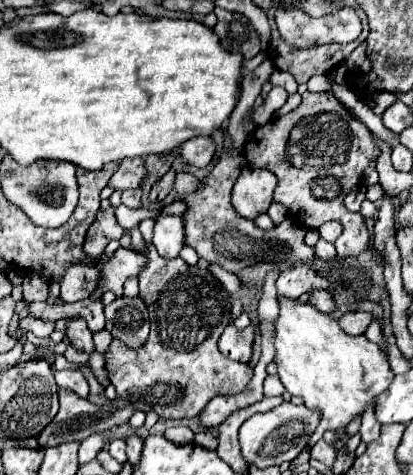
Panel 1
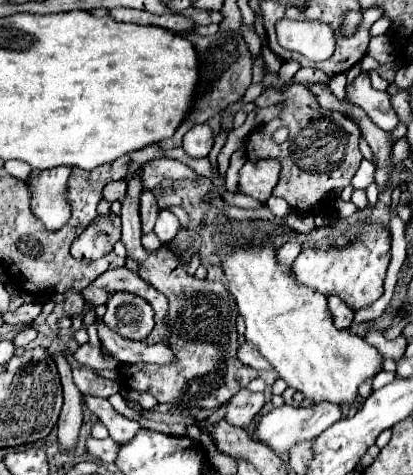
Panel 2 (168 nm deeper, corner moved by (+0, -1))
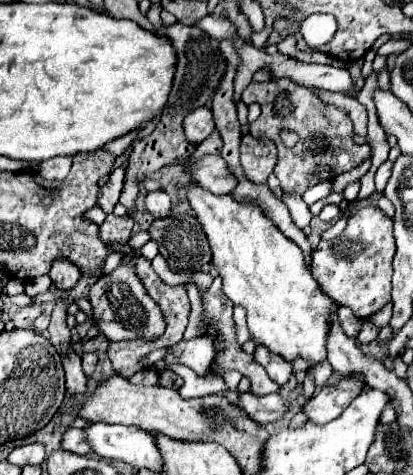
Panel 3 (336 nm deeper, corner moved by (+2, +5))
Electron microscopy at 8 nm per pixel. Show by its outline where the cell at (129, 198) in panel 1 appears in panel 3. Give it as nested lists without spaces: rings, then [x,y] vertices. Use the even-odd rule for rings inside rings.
[[[185,213],[155,219],[149,227],[149,235],[159,243],[159,253],[171,271],[195,273],[211,261],[207,237],[201,237],[201,225],[193,215]]]

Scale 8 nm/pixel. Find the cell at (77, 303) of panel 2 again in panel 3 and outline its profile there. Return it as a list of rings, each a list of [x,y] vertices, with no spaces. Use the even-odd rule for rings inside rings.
[[[59,257],[57,261],[53,261],[51,271],[49,271],[49,277],[57,285],[57,289],[69,291],[69,289],[73,289],[77,285],[77,281],[81,277],[81,271],[67,257]]]

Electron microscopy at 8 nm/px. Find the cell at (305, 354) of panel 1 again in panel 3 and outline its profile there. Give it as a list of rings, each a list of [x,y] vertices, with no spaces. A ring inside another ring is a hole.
[[[191,183],[187,189],[187,201],[191,209],[195,211],[195,217],[199,219],[209,245],[213,253],[213,265],[223,277],[223,291],[233,301],[247,309],[247,323],[253,333],[255,343],[265,345],[271,353],[277,353],[285,357],[287,361],[293,361],[295,357],[303,357],[307,363],[321,363],[327,359],[327,333],[329,333],[329,315],[331,305],[335,305],[325,293],[321,293],[317,281],[309,273],[309,269],[303,263],[301,249],[289,241],[267,217],[265,213],[251,205],[251,203],[239,203],[231,193],[227,195],[213,195],[205,191],[203,187],[197,187],[197,183]]]

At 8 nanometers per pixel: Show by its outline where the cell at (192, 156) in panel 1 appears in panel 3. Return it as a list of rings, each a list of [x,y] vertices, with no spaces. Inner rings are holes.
[[[197,107],[197,109],[193,109],[193,111],[185,117],[183,127],[185,127],[185,137],[187,137],[191,143],[199,145],[199,143],[215,129],[211,109],[209,109],[209,107]]]

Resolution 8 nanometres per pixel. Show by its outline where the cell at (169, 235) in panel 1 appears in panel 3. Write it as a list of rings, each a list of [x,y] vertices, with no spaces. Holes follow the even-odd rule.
[[[151,191],[145,197],[145,207],[155,219],[165,219],[171,215],[171,201],[165,191]]]

